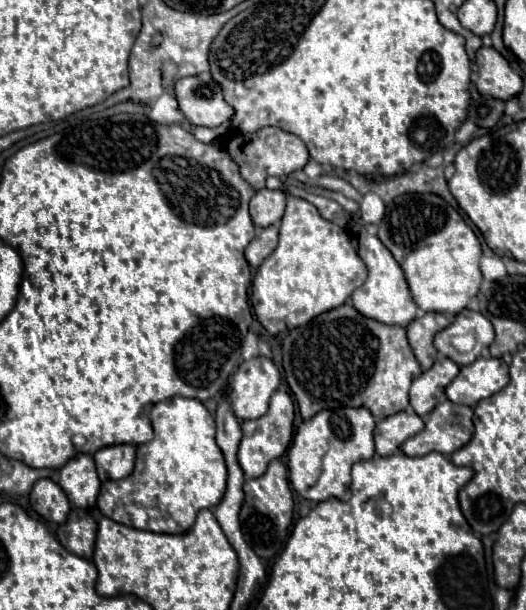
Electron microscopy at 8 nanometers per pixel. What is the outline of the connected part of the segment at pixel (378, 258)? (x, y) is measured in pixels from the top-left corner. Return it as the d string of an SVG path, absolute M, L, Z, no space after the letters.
M365 228L359 230L357 234L357 252L365 260L369 276L361 288L357 288L351 296L353 306L367 318L379 320L383 324L397 324L397 326L407 326L409 322L415 320L417 316L417 304L411 298L407 280L403 276L401 266L393 258L393 254L381 244L377 236L371 236Z

